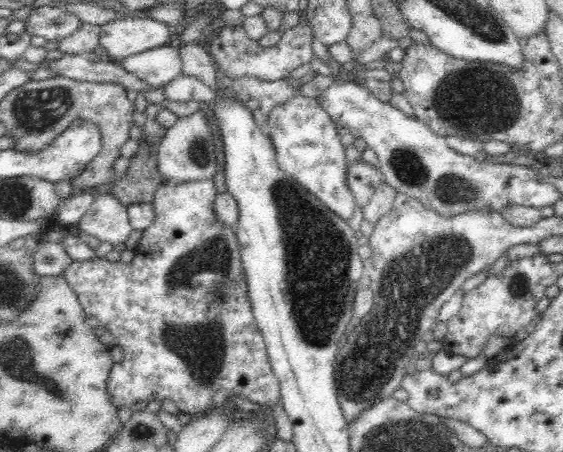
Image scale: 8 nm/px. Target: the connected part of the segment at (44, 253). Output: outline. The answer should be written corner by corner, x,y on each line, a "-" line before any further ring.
39,242
32,253
32,264
42,277
60,276
72,262
62,245
56,242

